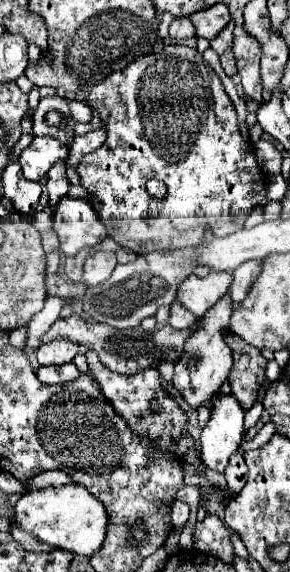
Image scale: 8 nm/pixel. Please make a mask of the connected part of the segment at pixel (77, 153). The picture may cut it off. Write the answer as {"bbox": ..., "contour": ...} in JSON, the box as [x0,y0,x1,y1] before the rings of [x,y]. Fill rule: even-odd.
{"bbox":[68,126,106,168],"contour":[[[104,126],[102,128],[96,128],[84,136],[76,136],[70,144],[70,152],[68,152],[68,164],[72,168],[76,168],[78,160],[84,156],[84,154],[90,154],[94,150],[98,150],[102,144],[106,142],[106,130]]]}

